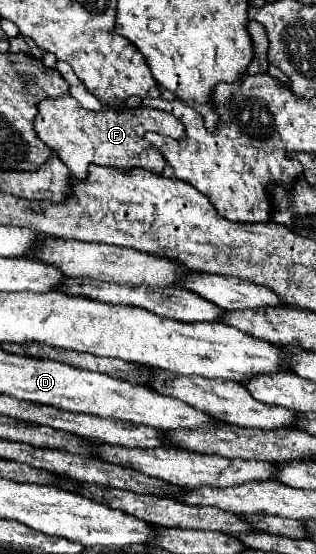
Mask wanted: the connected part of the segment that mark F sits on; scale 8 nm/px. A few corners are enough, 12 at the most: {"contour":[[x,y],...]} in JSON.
{"contour":[[44,99],[38,137],[78,181],[90,165],[138,165],[144,133],[184,137],[150,107],[88,111]]}

